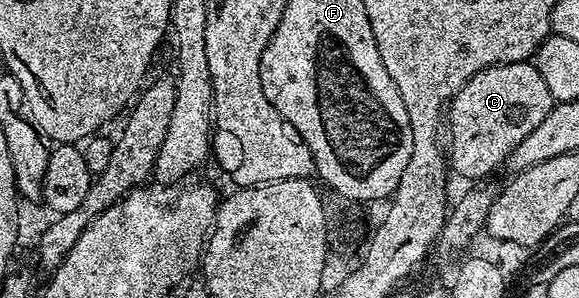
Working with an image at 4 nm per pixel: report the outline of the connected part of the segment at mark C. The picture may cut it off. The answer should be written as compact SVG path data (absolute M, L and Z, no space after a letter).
M534 61L510 62L497 64L477 72L453 97L445 110L445 157L450 169L455 170L463 178L478 180L494 175L498 166L502 167L508 156L549 116L555 105L553 96L549 96L549 88L541 72L537 72Z

